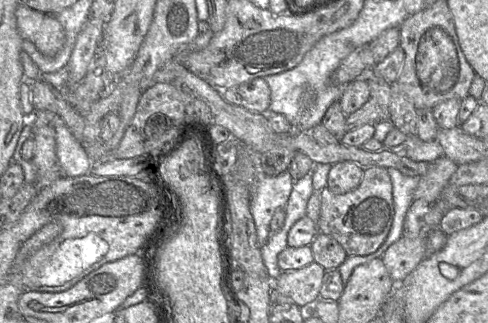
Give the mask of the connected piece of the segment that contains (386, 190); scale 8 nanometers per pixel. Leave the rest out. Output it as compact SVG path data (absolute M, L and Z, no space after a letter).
M386 168L364 170L360 185L341 195L327 188L320 191L321 209L318 230L337 240L348 256L366 256L377 251L387 239L394 219L393 185Z

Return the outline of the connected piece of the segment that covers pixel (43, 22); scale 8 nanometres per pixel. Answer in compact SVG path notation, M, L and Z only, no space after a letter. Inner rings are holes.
M18 4L16 23L23 40L31 41L46 57L54 57L65 43L64 29L54 15Z

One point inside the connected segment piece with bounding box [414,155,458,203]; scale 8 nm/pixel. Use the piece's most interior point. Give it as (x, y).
(431, 185)

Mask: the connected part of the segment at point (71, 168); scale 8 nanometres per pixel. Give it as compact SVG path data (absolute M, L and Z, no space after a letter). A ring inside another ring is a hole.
M57 114L51 123L56 133L56 154L62 175L76 177L90 174L92 162L83 144L73 136Z

